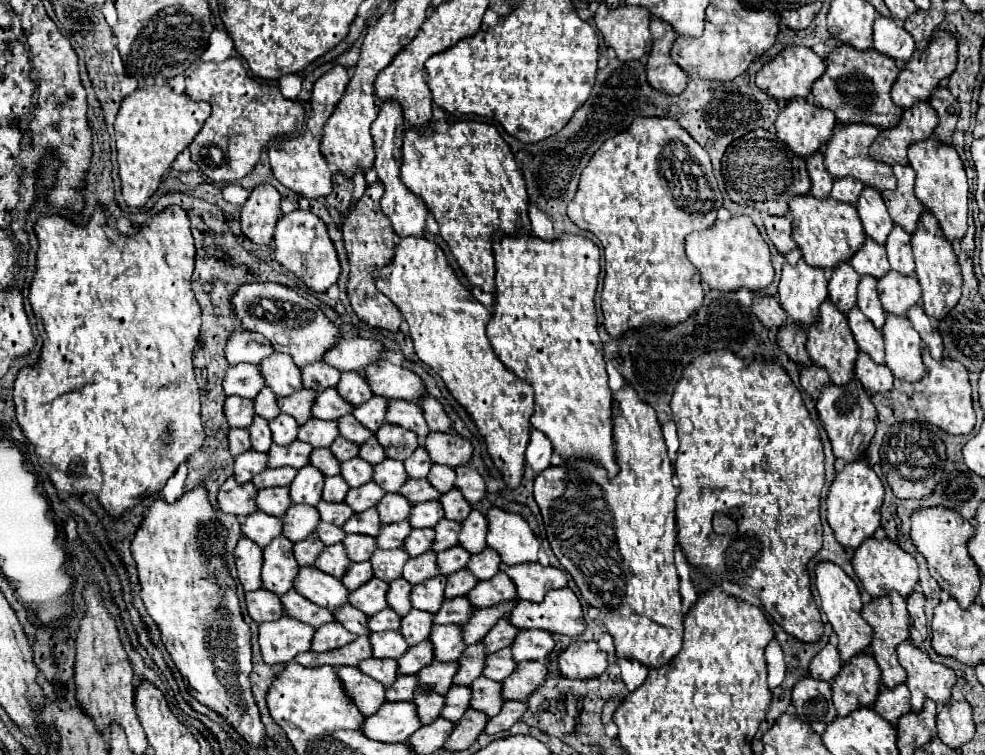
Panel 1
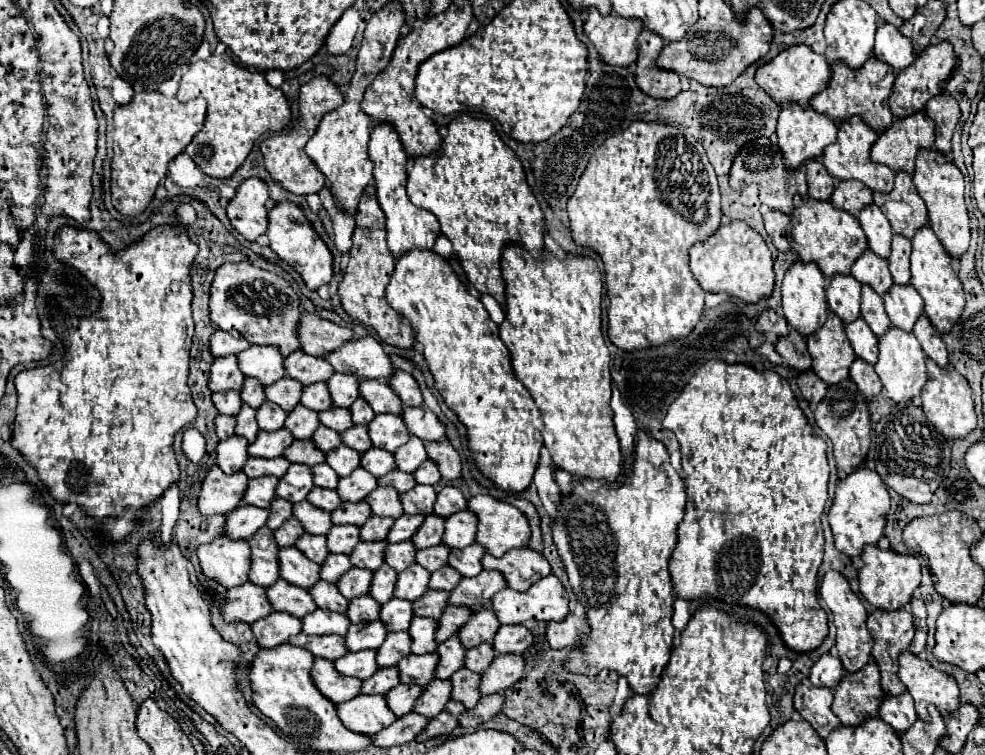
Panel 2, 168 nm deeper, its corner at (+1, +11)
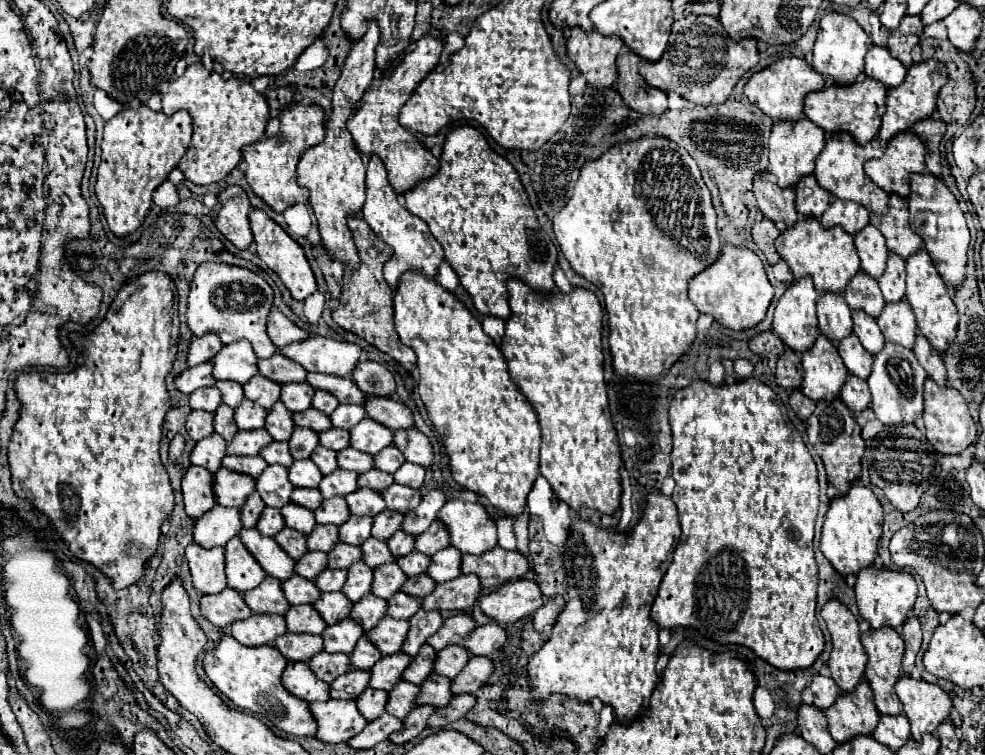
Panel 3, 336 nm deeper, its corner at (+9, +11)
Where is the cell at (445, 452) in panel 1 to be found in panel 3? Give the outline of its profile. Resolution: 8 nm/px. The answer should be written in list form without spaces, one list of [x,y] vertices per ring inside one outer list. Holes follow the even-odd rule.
[[[368,398],[366,412],[376,422],[382,422],[390,430],[410,430],[414,428],[412,410],[394,398]]]

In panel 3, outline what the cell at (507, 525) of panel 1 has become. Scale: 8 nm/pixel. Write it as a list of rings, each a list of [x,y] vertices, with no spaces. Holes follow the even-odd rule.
[[[448,500],[438,512],[452,534],[452,546],[464,554],[480,556],[498,544],[496,520],[480,502]]]

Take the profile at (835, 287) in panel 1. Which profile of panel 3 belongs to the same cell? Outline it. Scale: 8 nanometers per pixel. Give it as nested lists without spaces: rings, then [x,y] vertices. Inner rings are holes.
[[[826,292],[818,298],[818,326],[830,336],[830,340],[838,342],[852,334],[852,318],[850,308],[846,306],[844,292]]]

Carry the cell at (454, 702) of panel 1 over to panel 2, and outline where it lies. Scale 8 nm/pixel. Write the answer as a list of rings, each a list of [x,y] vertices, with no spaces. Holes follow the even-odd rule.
[[[434,680],[422,690],[422,698],[414,702],[414,712],[426,718],[434,718],[442,712],[444,704],[450,700],[450,680]]]

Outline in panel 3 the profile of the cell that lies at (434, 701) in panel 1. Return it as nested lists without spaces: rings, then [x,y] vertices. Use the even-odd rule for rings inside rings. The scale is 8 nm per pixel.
[[[364,690],[358,698],[358,710],[362,710],[362,716],[370,722],[376,720],[378,716],[382,716],[386,712],[386,704],[388,704],[388,694],[382,690]]]

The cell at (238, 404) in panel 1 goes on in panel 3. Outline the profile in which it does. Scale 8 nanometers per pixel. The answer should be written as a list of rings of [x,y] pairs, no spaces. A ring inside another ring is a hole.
[[[216,386],[212,388],[202,388],[190,394],[190,406],[192,410],[206,410],[206,412],[214,412],[218,410],[218,406],[222,404],[222,394]]]

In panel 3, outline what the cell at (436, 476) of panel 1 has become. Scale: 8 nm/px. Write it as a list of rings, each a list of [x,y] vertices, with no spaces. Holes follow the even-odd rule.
[[[404,462],[398,468],[398,472],[394,474],[394,482],[410,486],[410,488],[420,488],[424,482],[424,474],[426,474],[426,470],[422,466],[412,464],[412,462]]]

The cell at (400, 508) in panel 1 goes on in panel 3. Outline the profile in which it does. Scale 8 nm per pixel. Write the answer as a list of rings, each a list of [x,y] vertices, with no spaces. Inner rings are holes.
[[[358,488],[356,492],[346,496],[346,502],[354,516],[376,516],[382,510],[386,510],[386,502],[382,494],[370,488]]]

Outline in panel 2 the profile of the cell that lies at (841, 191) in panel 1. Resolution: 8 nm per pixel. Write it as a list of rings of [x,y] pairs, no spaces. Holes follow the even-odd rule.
[[[846,180],[836,186],[830,202],[834,208],[856,216],[862,208],[872,204],[872,190],[858,180]]]

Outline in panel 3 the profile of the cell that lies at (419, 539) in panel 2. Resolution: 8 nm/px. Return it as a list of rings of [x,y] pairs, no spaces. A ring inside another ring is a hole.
[[[398,530],[398,534],[394,534],[394,538],[388,540],[390,552],[394,556],[406,556],[406,554],[410,554],[414,550],[414,540],[416,540],[414,534],[406,534],[406,532]]]

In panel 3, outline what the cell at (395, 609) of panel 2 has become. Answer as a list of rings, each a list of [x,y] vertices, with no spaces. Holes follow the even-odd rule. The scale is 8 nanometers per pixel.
[[[368,594],[362,598],[362,602],[354,604],[352,620],[356,620],[366,632],[372,630],[384,616],[388,614],[388,602],[384,598],[378,598],[374,594]]]

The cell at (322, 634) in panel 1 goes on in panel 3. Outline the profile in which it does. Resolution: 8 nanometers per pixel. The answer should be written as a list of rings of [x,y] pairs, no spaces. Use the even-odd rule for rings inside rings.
[[[290,606],[286,612],[286,624],[290,632],[308,632],[308,634],[322,634],[322,630],[328,626],[318,610],[314,606]]]

